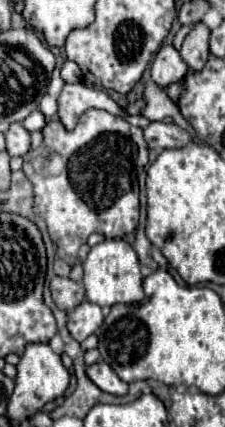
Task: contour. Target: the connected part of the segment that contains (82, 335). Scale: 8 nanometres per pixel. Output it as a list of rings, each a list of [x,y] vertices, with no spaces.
[[[84,301],[68,315],[68,331],[80,343],[92,335],[104,321],[102,309],[90,301]]]

